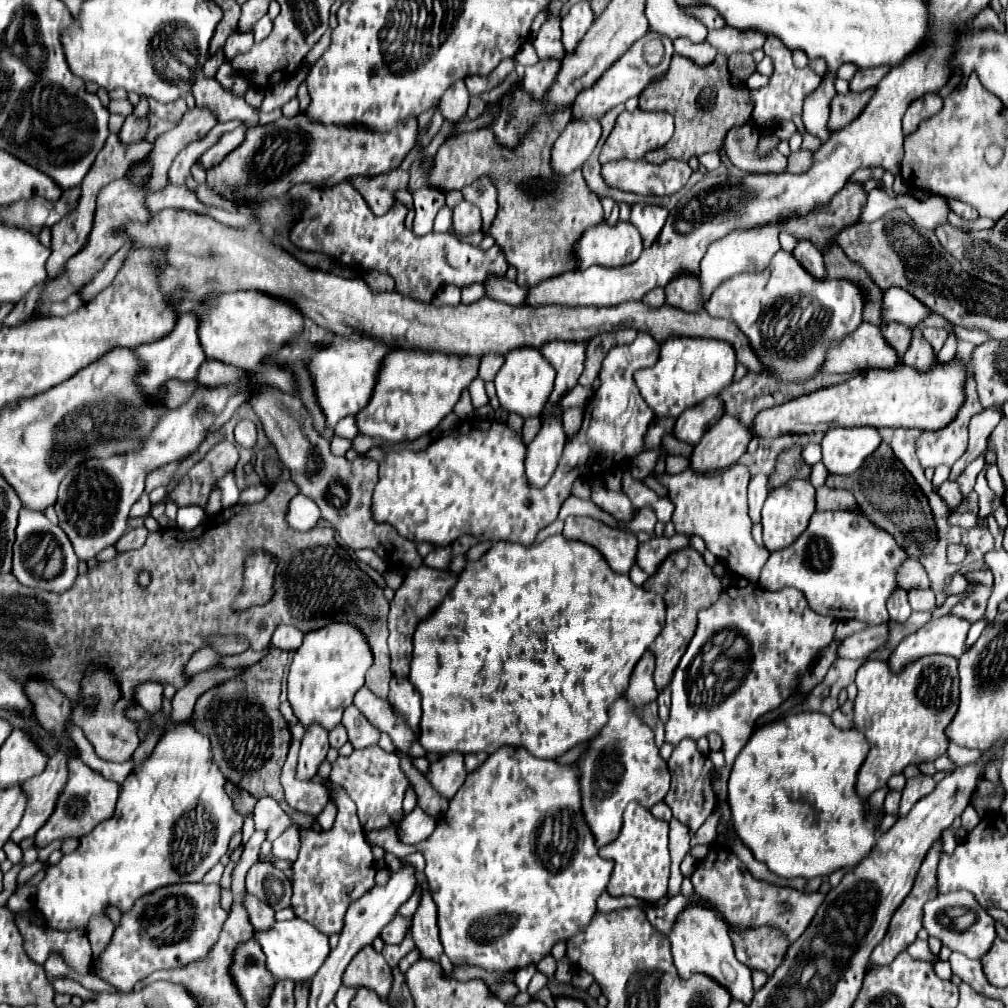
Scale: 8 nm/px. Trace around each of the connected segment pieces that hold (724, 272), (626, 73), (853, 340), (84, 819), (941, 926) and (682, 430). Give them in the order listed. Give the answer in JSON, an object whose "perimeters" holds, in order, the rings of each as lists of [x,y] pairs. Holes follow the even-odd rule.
{"perimeters":[[[[763,225],[763,227],[749,227],[749,229],[735,229],[729,231],[723,239],[717,239],[707,249],[705,257],[699,263],[699,285],[701,285],[701,299],[707,301],[711,293],[727,279],[739,273],[759,273],[767,269],[767,263],[771,263],[771,257],[781,249],[779,247],[779,229],[775,225]]],[[[649,31],[641,41],[637,41],[637,43],[627,51],[627,55],[623,55],[617,63],[613,63],[593,87],[583,89],[583,91],[577,95],[577,99],[575,99],[575,103],[573,103],[573,119],[601,119],[609,109],[617,107],[619,103],[625,103],[627,99],[631,99],[631,97],[635,97],[635,95],[639,95],[639,93],[651,83],[651,79],[659,79],[659,77],[663,75],[663,71],[667,71],[667,65],[669,65],[671,55],[673,55],[673,45],[671,45],[671,41],[669,41],[667,37],[659,37],[657,33]],[[649,39],[659,39],[659,41],[665,45],[663,61],[661,61],[659,65],[655,65],[655,67],[651,67],[651,65],[645,61],[645,57],[643,57],[643,45],[645,45]]],[[[861,323],[843,343],[827,349],[823,373],[849,373],[865,369],[893,369],[901,363],[897,351],[883,339],[879,325]]],[[[71,755],[71,759],[67,759],[67,765],[69,765],[69,779],[67,779],[65,789],[61,791],[61,795],[57,799],[53,815],[47,819],[47,823],[35,835],[35,847],[37,849],[49,845],[55,839],[83,837],[97,823],[101,823],[113,815],[115,801],[119,795],[119,785],[115,781],[105,779],[97,771],[93,771],[89,765],[83,763],[83,759],[79,755]]],[[[969,891],[937,895],[935,899],[925,903],[923,913],[923,927],[927,929],[927,933],[941,939],[941,943],[947,945],[951,951],[959,951],[969,959],[981,959],[989,951],[991,943],[997,939],[995,919],[977,903],[975,895],[971,895]]],[[[717,397],[705,399],[705,403],[691,407],[691,411],[683,411],[683,415],[675,421],[673,435],[679,441],[695,445],[695,443],[699,443],[699,439],[707,431],[707,427],[717,423],[717,419],[721,415],[723,415],[723,403]]]]}

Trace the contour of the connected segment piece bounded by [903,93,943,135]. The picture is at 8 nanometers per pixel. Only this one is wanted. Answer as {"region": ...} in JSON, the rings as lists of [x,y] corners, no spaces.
{"region":[[[927,93],[919,99],[915,99],[909,109],[905,111],[903,117],[903,133],[909,135],[915,131],[915,127],[919,125],[919,121],[933,117],[939,109],[943,107],[943,99],[939,97],[939,93]]]}

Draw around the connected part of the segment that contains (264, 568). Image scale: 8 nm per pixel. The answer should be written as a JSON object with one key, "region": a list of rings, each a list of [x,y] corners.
{"region":[[[261,551],[245,561],[245,587],[243,587],[243,595],[239,595],[237,601],[233,603],[235,609],[261,605],[267,599],[271,599],[275,565],[277,565],[275,559]]]}

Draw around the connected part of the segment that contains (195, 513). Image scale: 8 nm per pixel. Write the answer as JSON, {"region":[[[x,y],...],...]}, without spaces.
{"region":[[[187,505],[187,507],[181,507],[179,513],[177,513],[177,527],[185,529],[185,531],[191,531],[199,523],[203,523],[203,519],[205,519],[203,507],[199,507],[199,505]]]}

